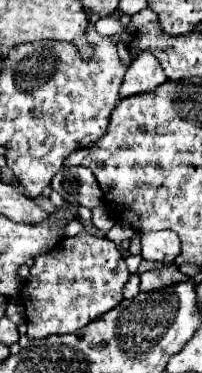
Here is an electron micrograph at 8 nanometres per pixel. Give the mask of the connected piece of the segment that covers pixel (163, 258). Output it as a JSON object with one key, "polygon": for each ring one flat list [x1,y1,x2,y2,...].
{"polygon":[[160,230,160,232,146,232,142,234,142,252,140,256,144,260,152,262,164,262,170,264,180,254,180,240,172,230]]}

